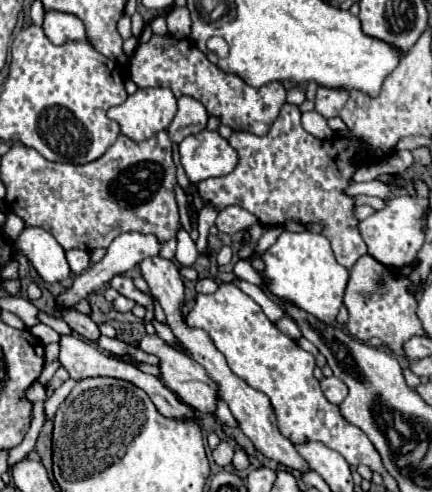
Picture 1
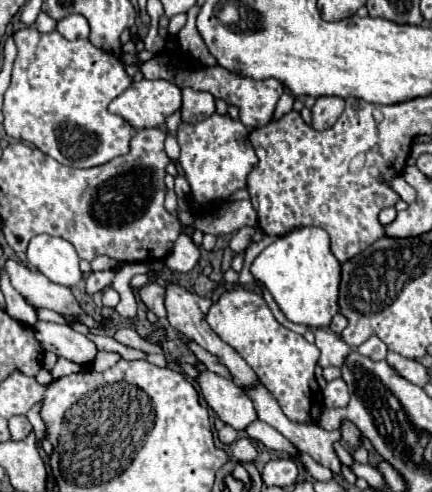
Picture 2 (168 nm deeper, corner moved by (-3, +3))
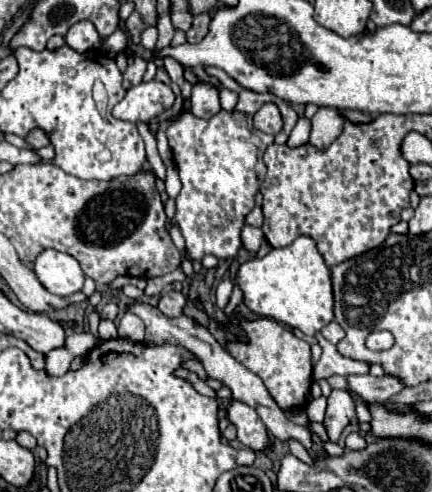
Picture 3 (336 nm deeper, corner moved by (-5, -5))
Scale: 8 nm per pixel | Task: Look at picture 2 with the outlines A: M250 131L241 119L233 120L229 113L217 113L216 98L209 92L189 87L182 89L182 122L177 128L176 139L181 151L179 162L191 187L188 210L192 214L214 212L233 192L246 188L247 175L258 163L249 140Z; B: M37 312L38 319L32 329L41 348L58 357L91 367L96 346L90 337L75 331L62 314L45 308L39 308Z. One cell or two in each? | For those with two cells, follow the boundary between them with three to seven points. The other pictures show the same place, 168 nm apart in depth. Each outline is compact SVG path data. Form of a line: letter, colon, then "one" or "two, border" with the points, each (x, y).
A: two, border (215, 112), (194, 123), (182, 122)
B: two, border (38, 319), (53, 321), (67, 324)

